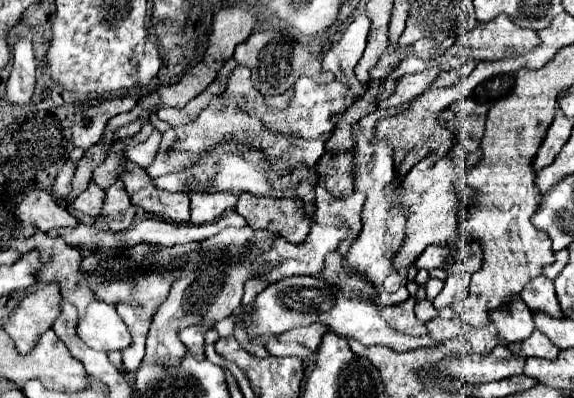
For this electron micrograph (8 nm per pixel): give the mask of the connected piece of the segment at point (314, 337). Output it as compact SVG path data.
M313 323L313 325L307 325L307 327L295 327L287 333L281 333L279 339L281 341L287 341L287 343L299 343L311 351L317 351L323 335L329 331L327 325L321 325L321 323Z

